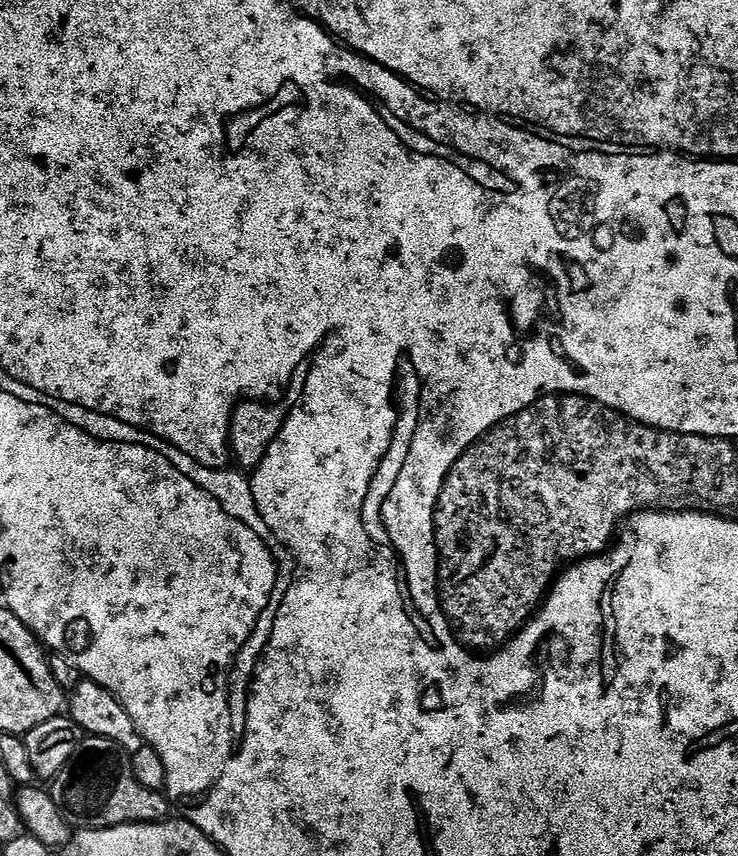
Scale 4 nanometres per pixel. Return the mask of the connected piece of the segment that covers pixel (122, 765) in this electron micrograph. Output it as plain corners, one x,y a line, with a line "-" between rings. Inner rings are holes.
88,736
80,741
78,750
70,754
70,762
51,781
52,801
69,825
81,828
113,828
119,824
155,824
165,819
170,804
163,791
146,790
134,778
125,753
101,736

